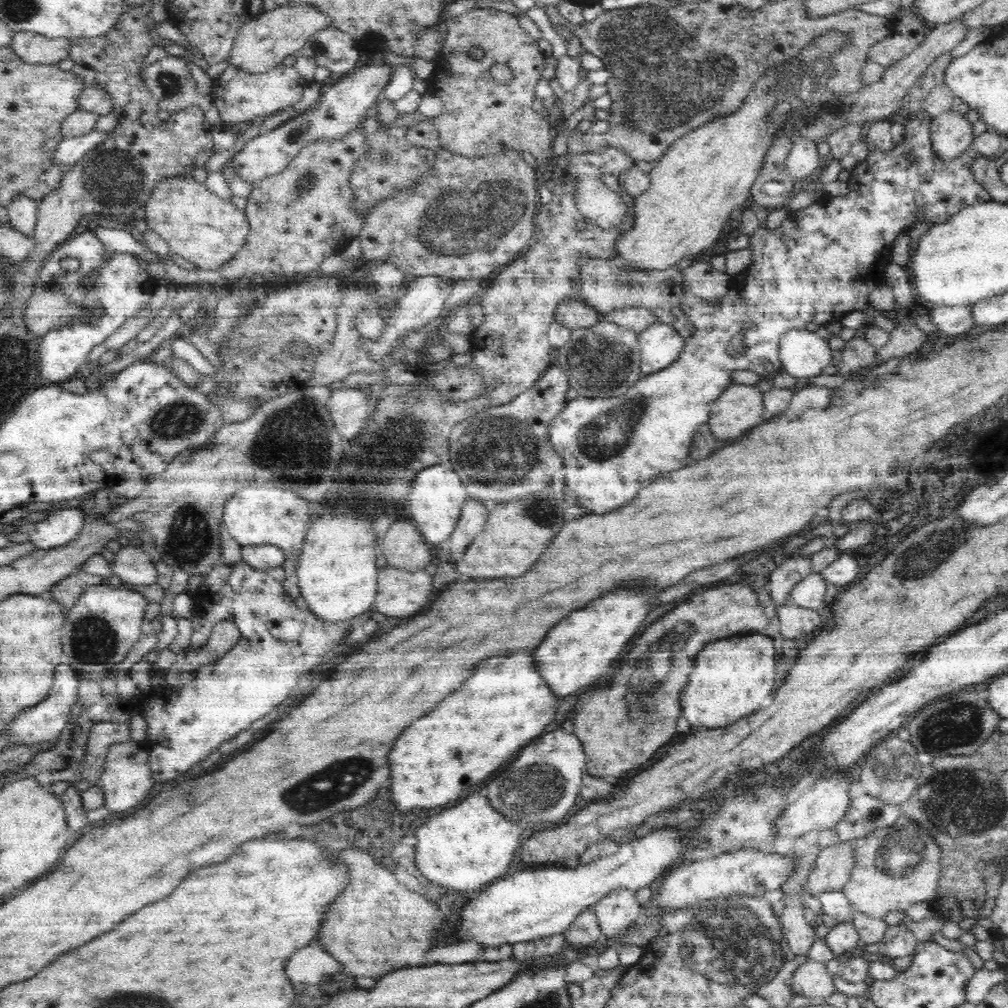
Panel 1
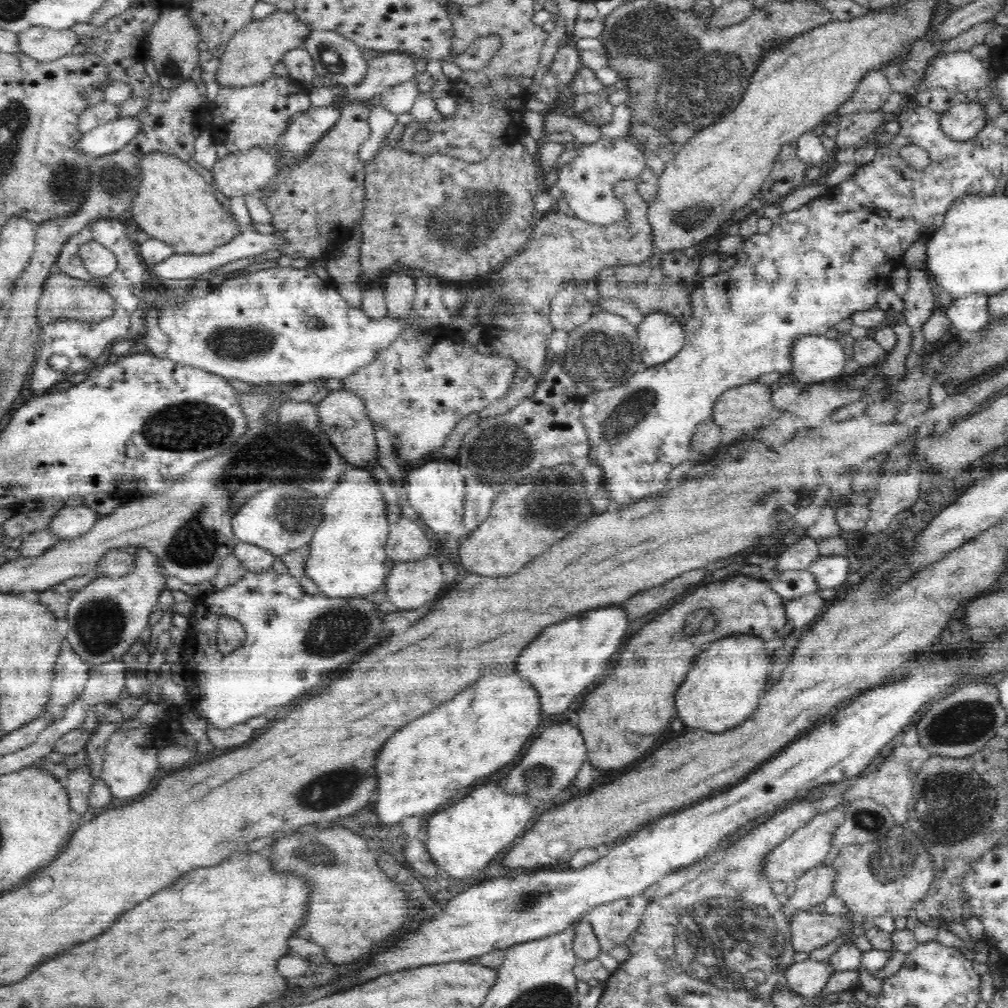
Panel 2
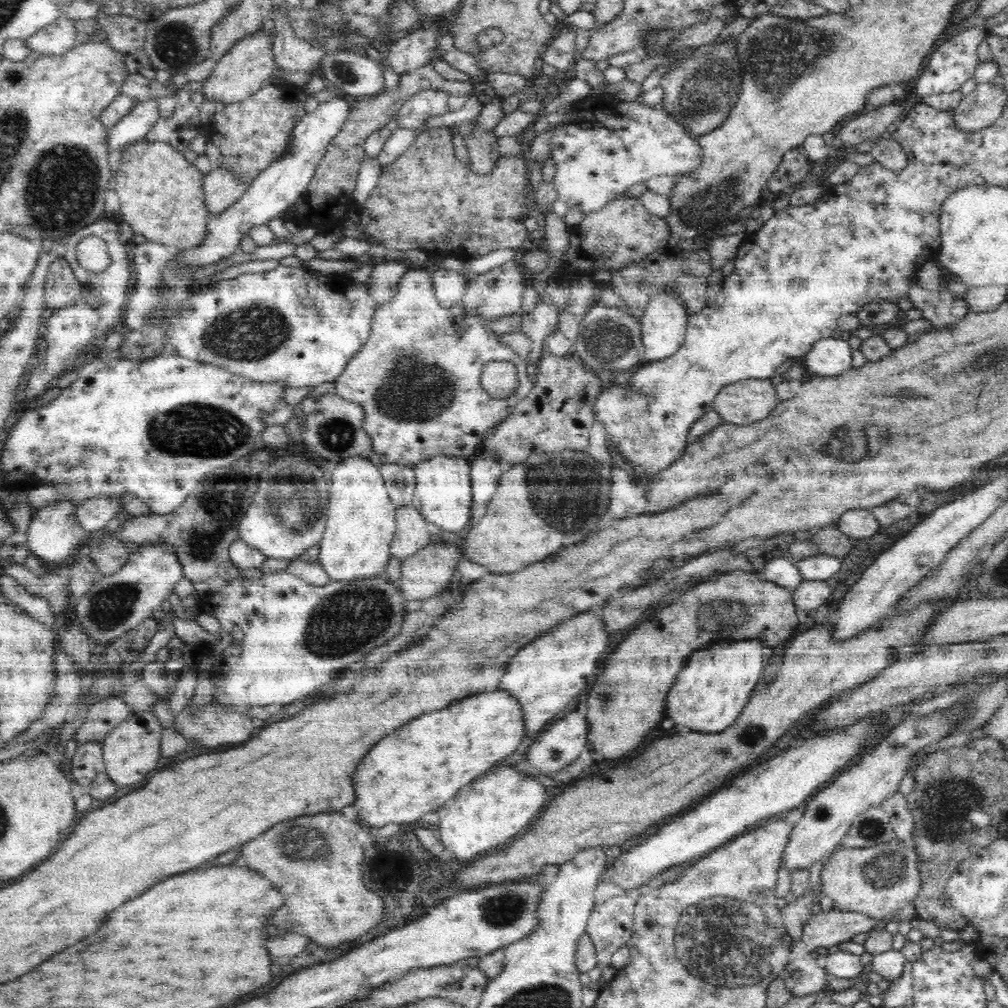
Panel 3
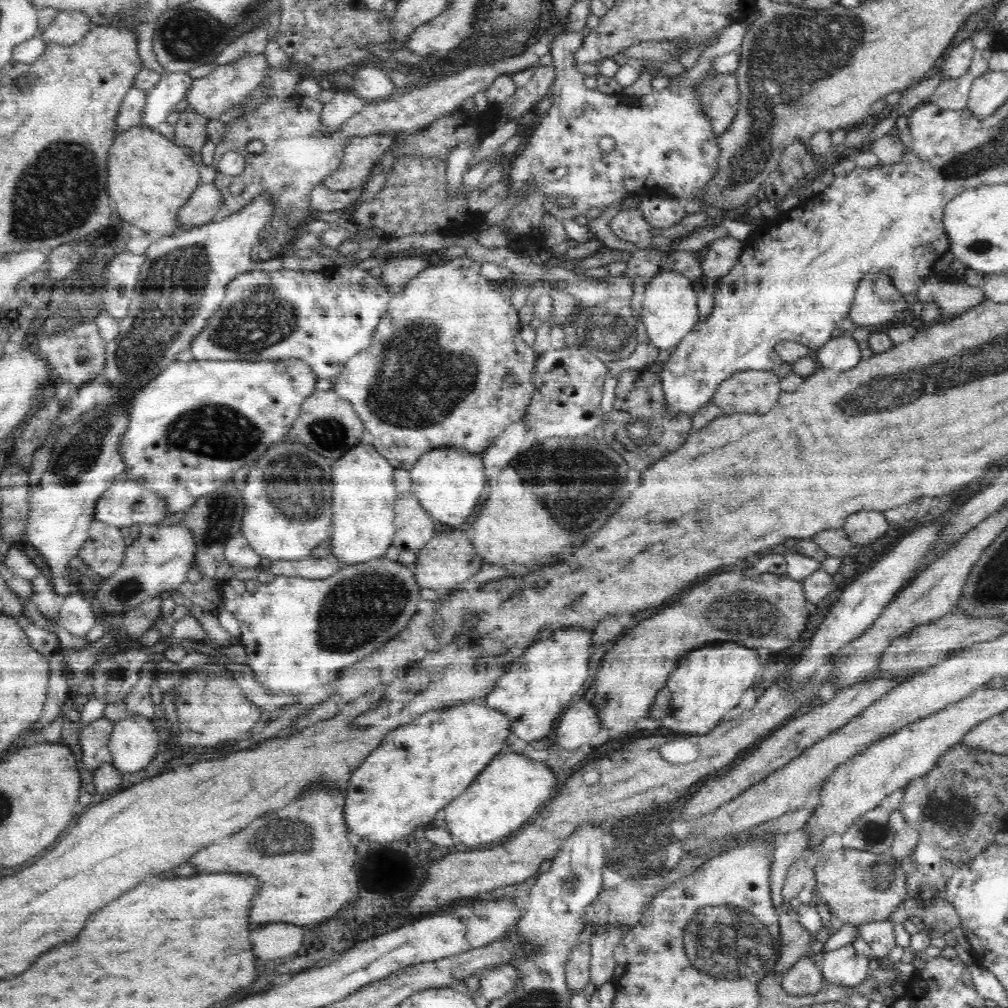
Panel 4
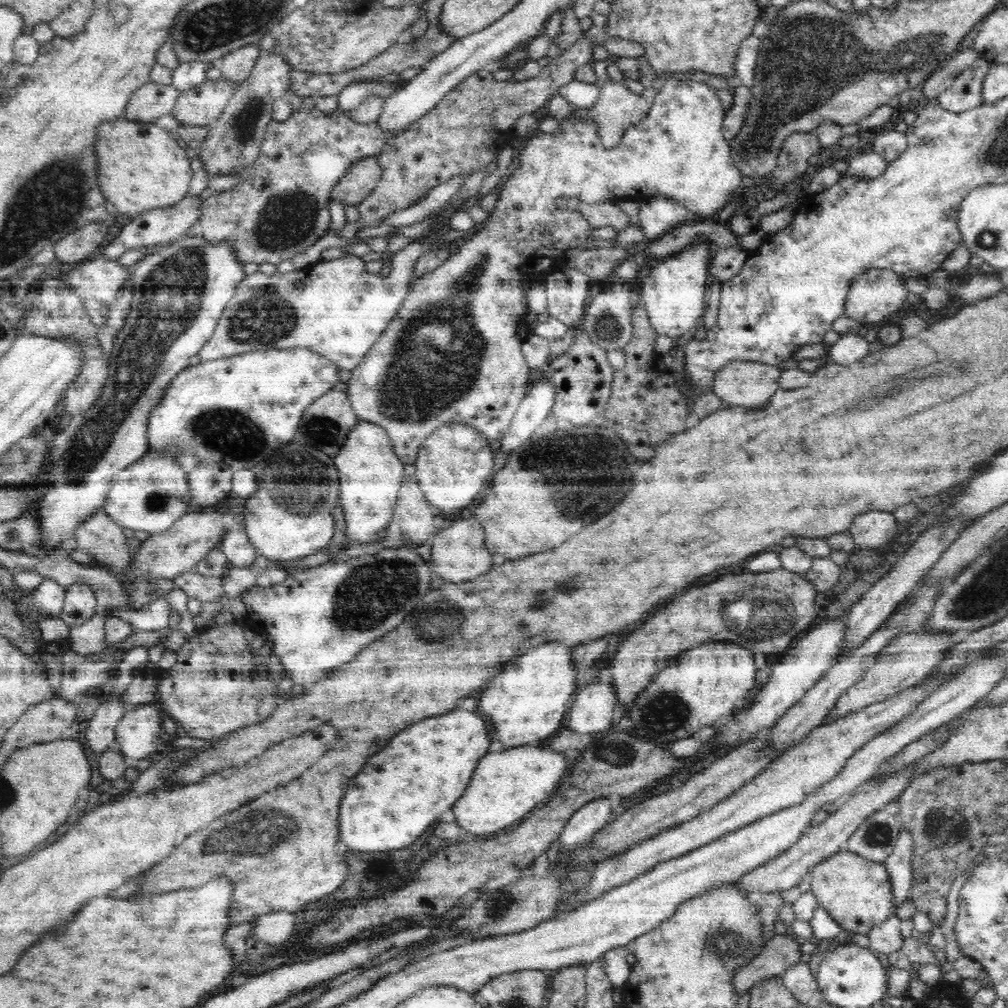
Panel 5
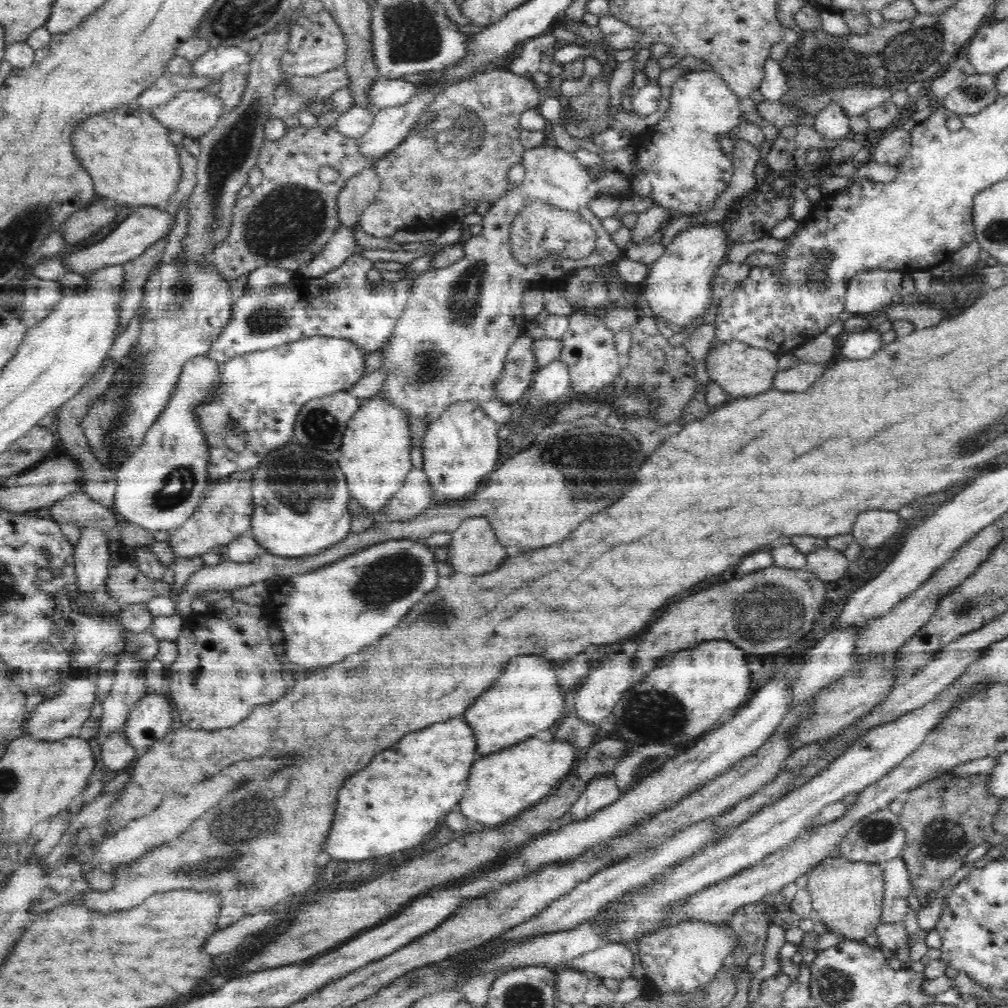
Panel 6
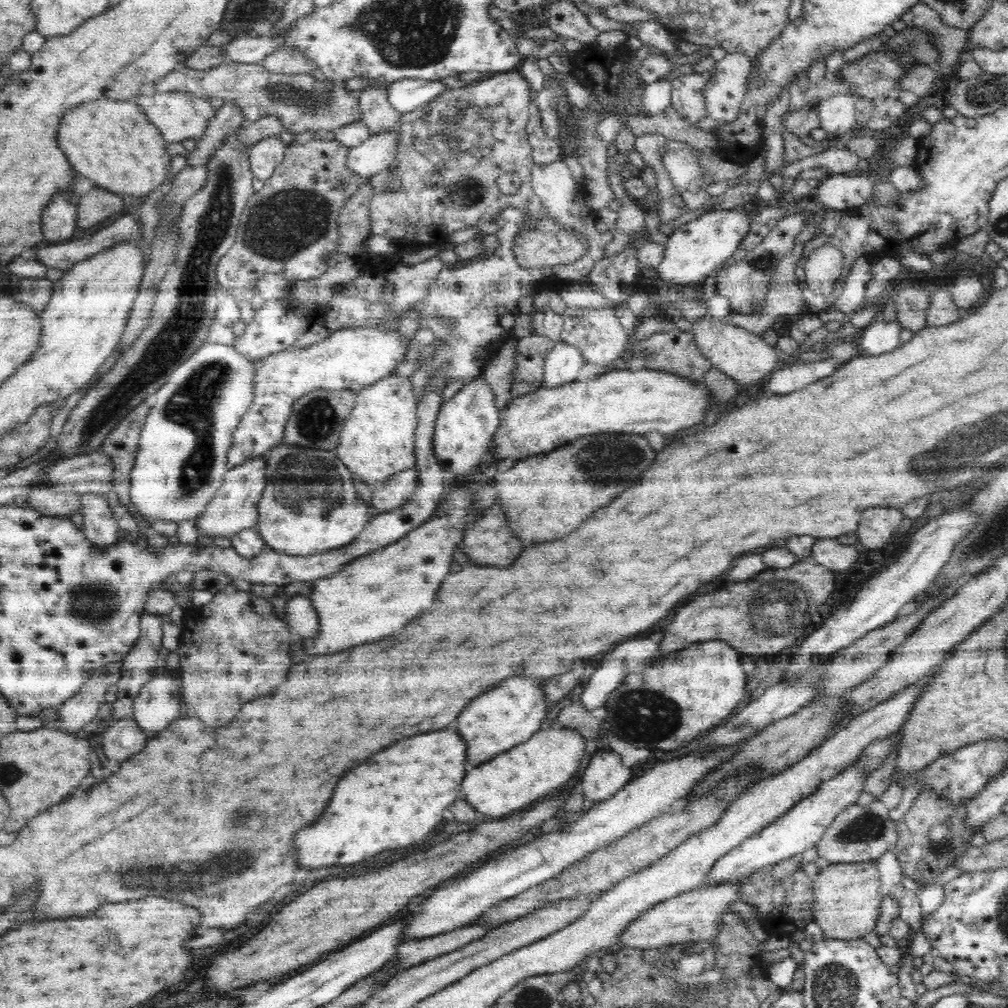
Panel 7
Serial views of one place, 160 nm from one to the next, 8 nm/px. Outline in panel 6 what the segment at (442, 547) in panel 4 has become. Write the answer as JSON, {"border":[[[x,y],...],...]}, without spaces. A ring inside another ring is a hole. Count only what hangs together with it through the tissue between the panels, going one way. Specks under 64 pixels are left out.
{"border":[[[483,516],[464,520],[451,536],[447,563],[453,573],[484,574],[506,558],[506,548],[498,543],[492,525]]]}

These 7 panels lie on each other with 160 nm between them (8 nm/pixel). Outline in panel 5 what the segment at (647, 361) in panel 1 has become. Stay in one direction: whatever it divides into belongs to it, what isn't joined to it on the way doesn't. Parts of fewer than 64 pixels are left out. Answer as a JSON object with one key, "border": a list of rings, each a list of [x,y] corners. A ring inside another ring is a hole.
{"border":[[[709,241],[689,243],[679,247],[678,251],[657,261],[648,276],[640,285],[642,295],[640,304],[647,311],[650,324],[658,335],[681,337],[686,332],[693,332],[702,323],[705,314],[707,276],[710,257],[715,247]]]}

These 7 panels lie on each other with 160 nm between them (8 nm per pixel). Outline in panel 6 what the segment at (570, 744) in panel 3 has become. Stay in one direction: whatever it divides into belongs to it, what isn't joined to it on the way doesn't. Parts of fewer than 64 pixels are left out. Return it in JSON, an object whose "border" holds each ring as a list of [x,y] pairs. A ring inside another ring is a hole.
{"border":[[[628,642],[620,648],[620,652],[616,652],[610,660],[606,658],[602,664],[600,661],[594,663],[594,667],[590,669],[585,680],[578,686],[574,695],[575,712],[574,714],[584,722],[590,724],[603,723],[603,719],[610,716],[614,712],[614,706],[618,704],[618,700],[622,698],[622,694],[628,688],[634,688],[638,680],[634,678],[634,674],[639,672],[632,672],[630,664],[632,664],[632,656],[636,652],[636,642]]]}

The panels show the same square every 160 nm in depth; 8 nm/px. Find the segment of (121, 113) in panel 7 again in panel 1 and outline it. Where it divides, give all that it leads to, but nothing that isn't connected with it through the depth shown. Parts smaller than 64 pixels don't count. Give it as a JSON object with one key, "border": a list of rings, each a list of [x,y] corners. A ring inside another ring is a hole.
{"border":[[[191,177],[158,180],[144,207],[148,230],[158,233],[169,244],[170,252],[179,254],[200,269],[217,270],[232,261],[250,234],[250,221],[243,211]]]}

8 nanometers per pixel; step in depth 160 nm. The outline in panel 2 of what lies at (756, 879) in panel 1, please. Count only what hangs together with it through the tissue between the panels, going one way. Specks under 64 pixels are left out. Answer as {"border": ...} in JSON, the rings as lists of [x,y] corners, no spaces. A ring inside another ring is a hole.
{"border":[[[839,805],[833,810],[826,810],[817,815],[808,825],[799,829],[792,837],[783,840],[778,846],[769,850],[765,856],[765,865],[762,867],[762,874],[770,881],[788,883],[797,879],[813,866],[823,863],[828,851],[831,850],[831,840],[836,834],[836,828],[844,822],[848,807]]]}

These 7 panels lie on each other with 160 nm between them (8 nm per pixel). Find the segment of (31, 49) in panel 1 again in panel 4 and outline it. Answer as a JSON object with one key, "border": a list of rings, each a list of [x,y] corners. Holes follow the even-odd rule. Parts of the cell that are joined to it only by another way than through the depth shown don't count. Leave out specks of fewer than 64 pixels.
{"border":[[[81,10],[60,11],[54,20],[42,27],[39,36],[48,45],[60,44],[70,46],[93,27],[92,22]]]}

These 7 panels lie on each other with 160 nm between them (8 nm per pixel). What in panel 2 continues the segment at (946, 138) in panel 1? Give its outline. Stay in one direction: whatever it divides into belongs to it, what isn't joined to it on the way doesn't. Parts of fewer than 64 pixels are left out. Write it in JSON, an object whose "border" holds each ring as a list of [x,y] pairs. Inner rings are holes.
{"border":[[[976,101],[956,103],[940,114],[942,132],[952,140],[960,142],[974,138],[988,122],[985,110]]]}

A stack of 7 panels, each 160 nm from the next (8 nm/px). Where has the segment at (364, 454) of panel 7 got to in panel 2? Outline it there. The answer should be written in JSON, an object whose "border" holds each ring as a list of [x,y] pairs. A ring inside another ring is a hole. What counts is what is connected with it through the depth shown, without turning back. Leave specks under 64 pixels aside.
{"border":[[[367,468],[351,469],[340,476],[334,490],[326,496],[322,520],[308,545],[310,554],[304,569],[305,575],[317,584],[320,595],[328,598],[358,598],[376,592],[384,584],[389,573],[384,562],[387,557],[386,544],[390,524],[386,516],[387,503],[378,485],[378,481],[370,475]]]}

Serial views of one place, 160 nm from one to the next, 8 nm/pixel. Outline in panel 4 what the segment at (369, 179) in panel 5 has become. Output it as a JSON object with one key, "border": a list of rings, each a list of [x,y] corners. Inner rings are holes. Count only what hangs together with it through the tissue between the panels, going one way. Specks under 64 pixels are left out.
{"border":[[[388,135],[350,138],[344,147],[340,164],[322,179],[321,184],[334,192],[355,189],[367,180],[374,163],[394,142],[395,137]]]}

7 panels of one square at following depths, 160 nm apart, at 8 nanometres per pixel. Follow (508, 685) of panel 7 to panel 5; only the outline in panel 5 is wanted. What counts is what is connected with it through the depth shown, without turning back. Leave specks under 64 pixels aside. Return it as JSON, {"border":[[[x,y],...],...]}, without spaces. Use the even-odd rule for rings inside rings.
{"border":[[[550,642],[536,648],[530,648],[526,654],[506,662],[502,672],[494,678],[490,690],[482,694],[480,708],[492,718],[492,740],[502,742],[506,748],[515,748],[523,745],[530,746],[536,740],[546,740],[554,736],[560,730],[564,714],[569,711],[568,702],[572,694],[576,692],[576,680],[579,673],[572,667],[572,650],[562,642]]]}

